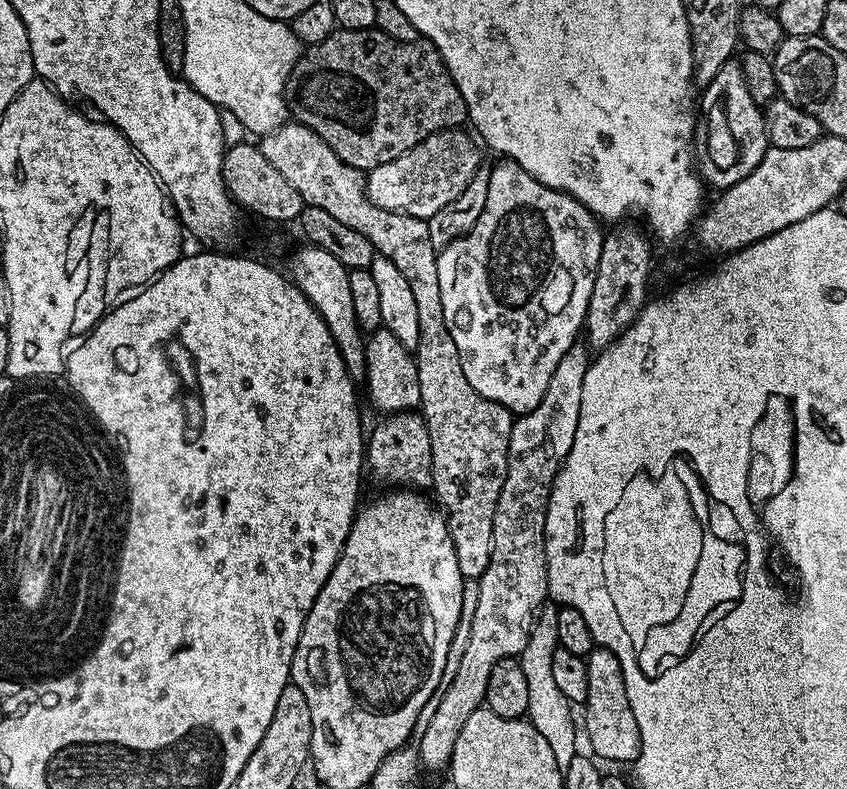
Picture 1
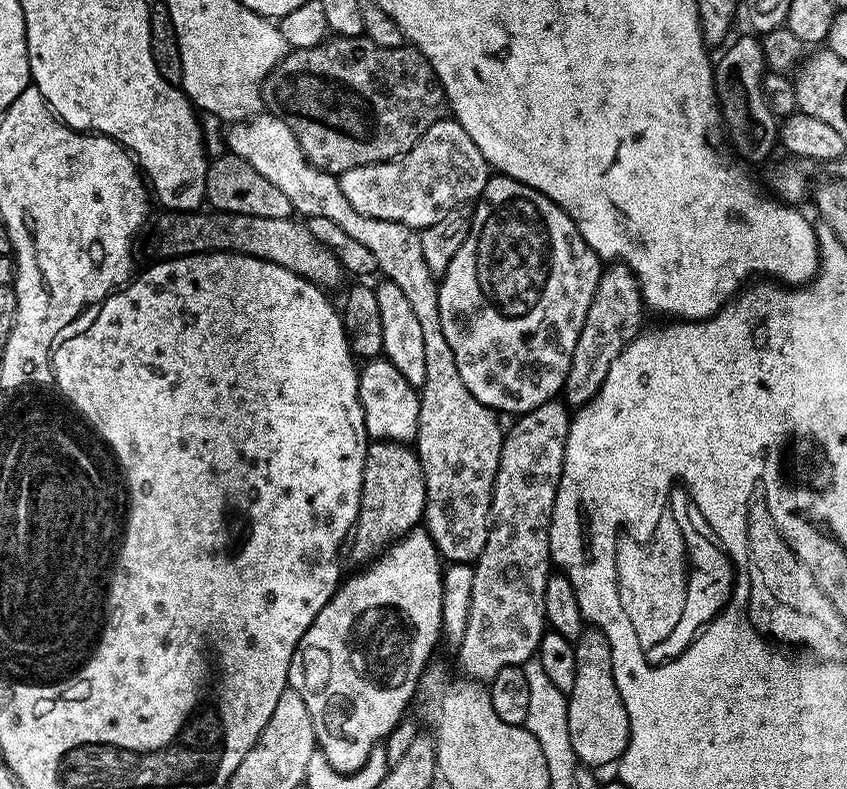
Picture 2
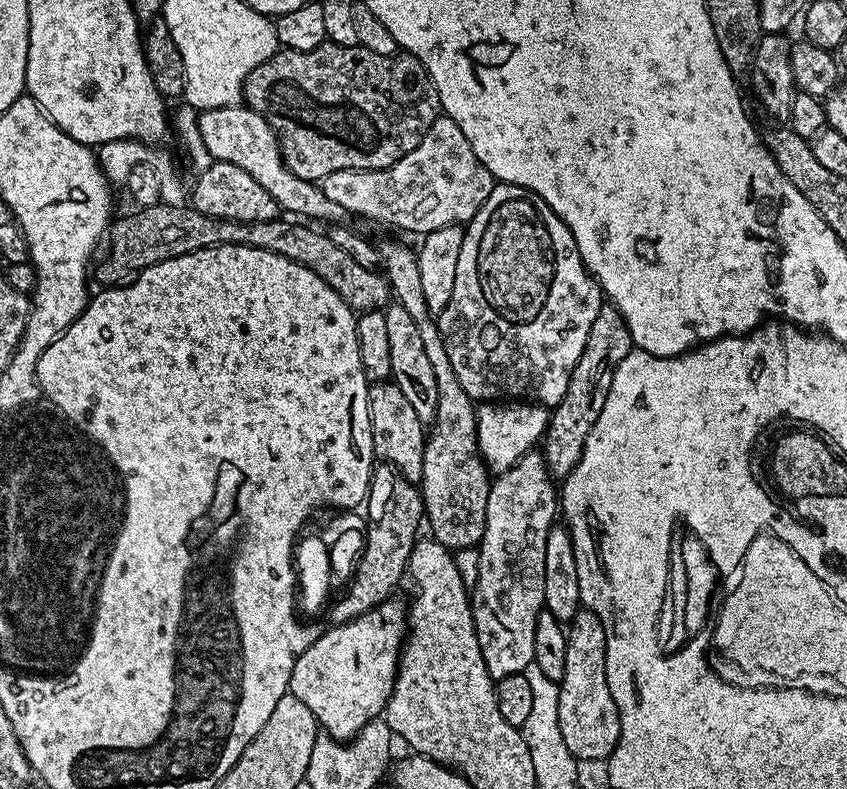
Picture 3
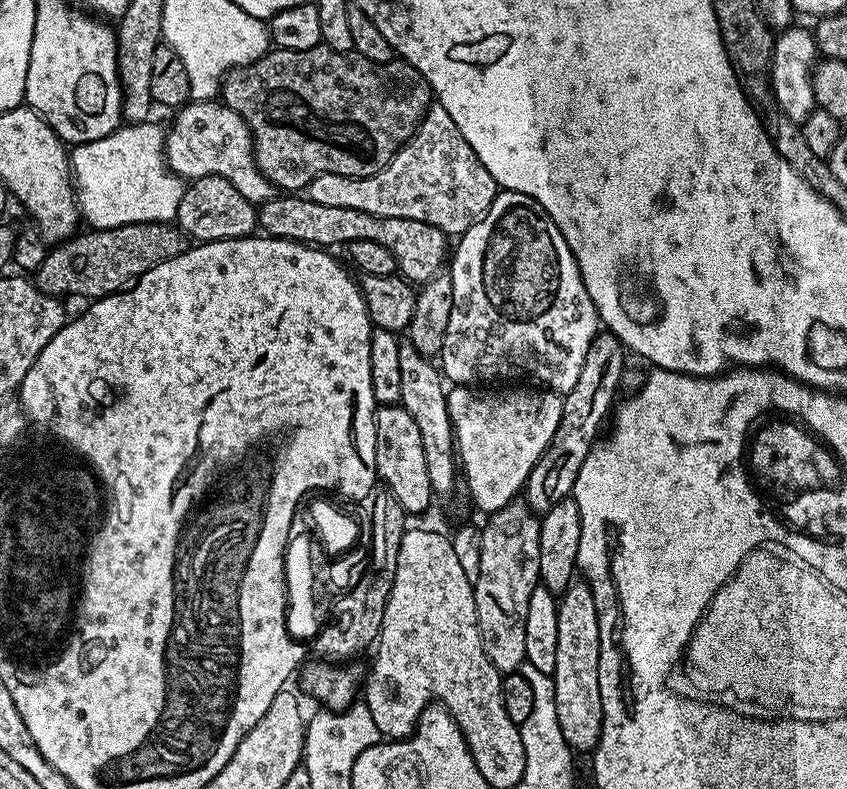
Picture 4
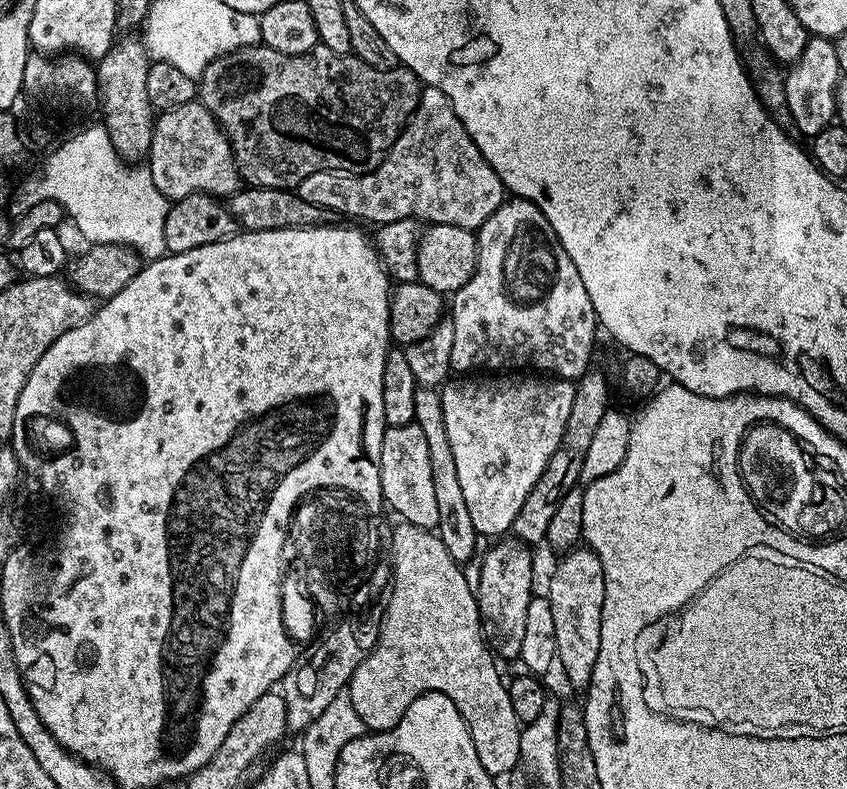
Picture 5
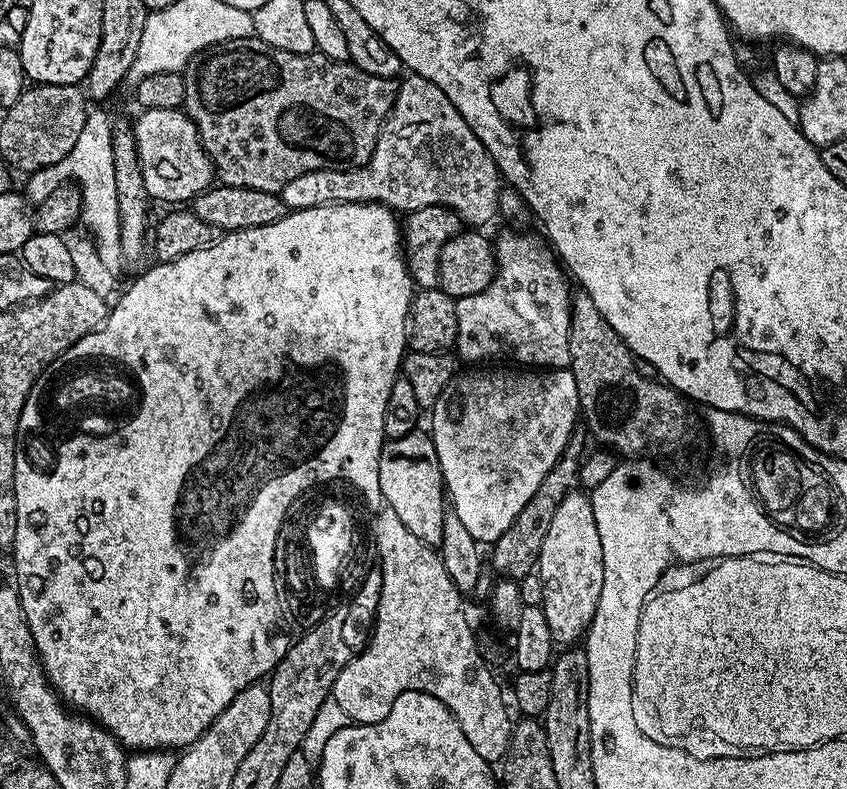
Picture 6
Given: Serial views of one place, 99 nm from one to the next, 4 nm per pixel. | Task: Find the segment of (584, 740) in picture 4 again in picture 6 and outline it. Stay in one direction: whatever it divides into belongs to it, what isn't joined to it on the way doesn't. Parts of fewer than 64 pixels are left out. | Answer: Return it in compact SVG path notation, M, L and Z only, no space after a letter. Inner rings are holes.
M577 490L562 498L562 506L558 506L554 519L550 521L550 530L546 530L546 542L542 542L538 576L539 572L539 599L546 622L550 622L553 641L557 645L564 644L560 646L579 645L587 637L588 627L598 610L604 581L602 538L598 538L592 501L583 491Z

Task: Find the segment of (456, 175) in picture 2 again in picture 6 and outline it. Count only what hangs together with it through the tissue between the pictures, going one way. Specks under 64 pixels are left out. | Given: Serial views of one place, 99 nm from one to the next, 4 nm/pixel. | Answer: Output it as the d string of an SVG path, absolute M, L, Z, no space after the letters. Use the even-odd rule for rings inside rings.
M408 74L399 81L396 101L392 113L385 120L374 146L372 160L360 168L323 168L286 182L279 192L284 204L290 210L317 208L323 204L382 204L400 214L407 214L426 206L449 208L468 226L484 226L497 219L502 191L502 175L496 169L496 162L482 146L482 142L470 130L470 126L458 114L454 102L426 78Z

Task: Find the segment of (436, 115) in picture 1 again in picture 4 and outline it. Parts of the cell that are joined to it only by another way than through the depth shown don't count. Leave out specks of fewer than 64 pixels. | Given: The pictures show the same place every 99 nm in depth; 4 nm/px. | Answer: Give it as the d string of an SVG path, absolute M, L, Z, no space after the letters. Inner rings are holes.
M322 42L315 44L310 50L286 50L285 48L273 47L271 50L259 56L254 62L242 65L241 68L232 68L224 76L220 85L220 96L222 102L230 110L234 110L246 123L252 132L255 151L259 159L266 165L264 177L277 189L288 194L296 194L307 189L308 183L322 174L342 174L343 176L373 176L381 172L386 165L392 161L394 154L409 140L418 130L418 126L424 120L424 115L434 103L432 87L422 78L414 66L404 63L399 58L393 58L389 64L370 62L370 58L362 58L355 51L339 52L333 48L327 48Z

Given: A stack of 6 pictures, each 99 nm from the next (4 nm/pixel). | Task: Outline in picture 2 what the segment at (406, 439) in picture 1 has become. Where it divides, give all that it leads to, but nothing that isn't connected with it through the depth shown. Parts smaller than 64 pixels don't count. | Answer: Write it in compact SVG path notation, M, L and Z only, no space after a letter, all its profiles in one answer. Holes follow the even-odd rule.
M372 440L366 450L360 509L350 540L353 558L364 560L360 562L375 560L385 548L423 521L425 506L426 478L415 447L398 440Z

